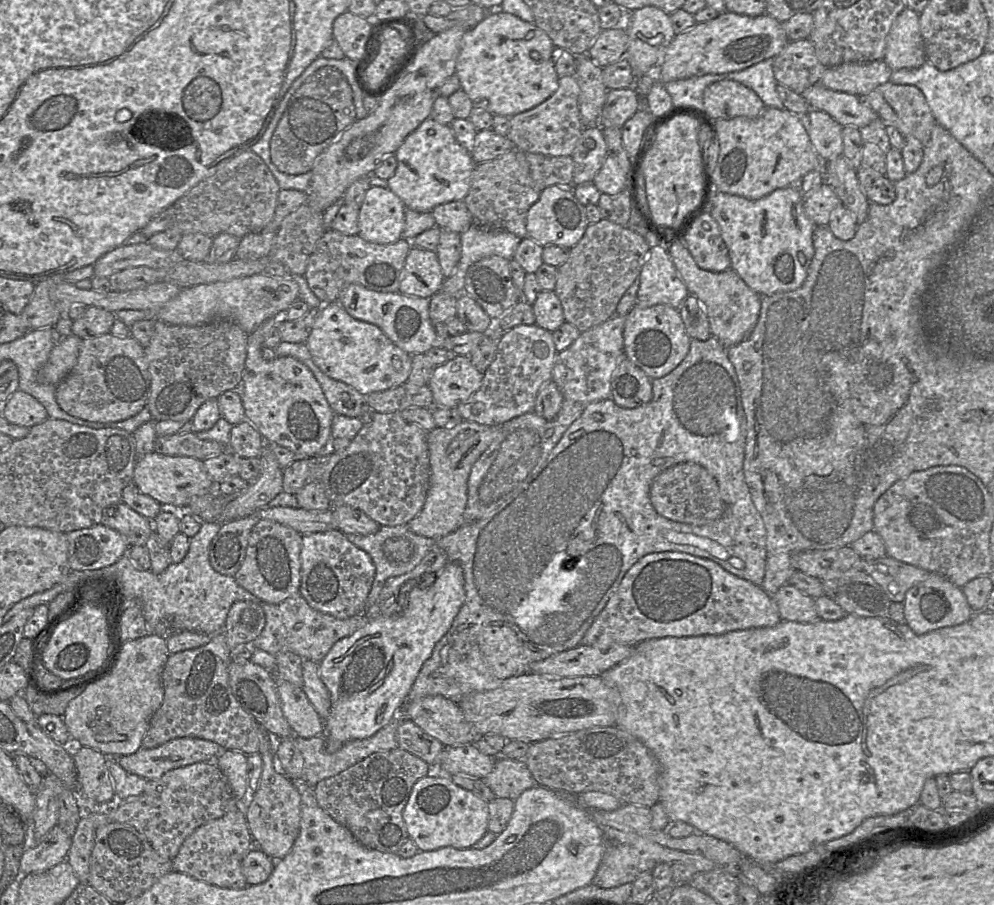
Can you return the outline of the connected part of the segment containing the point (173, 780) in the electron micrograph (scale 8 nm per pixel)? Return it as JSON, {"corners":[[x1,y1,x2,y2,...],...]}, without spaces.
{"corners":[[213,759,170,770,158,780,147,781,141,795,124,801,117,800,115,796,110,805,100,807,98,812,79,820,66,857,80,884,88,884,90,857,99,827,113,822,130,825,147,838,160,856,172,860,186,838,200,826,237,809,237,800]]}

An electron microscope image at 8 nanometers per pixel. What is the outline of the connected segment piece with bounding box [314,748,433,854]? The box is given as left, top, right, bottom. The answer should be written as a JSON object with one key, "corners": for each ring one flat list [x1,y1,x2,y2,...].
{"corners":[[397,748,374,753,340,774,320,781,314,787,314,795,318,805,336,822,347,828,363,846,380,852,397,854,400,847,410,838,402,812,413,785,432,772,432,767,425,761]]}

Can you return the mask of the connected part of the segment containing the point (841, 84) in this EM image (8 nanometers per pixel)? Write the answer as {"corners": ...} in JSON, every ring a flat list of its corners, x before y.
{"corners":[[884,60,844,63,828,67,819,84,833,91,864,96,888,82,892,71]]}

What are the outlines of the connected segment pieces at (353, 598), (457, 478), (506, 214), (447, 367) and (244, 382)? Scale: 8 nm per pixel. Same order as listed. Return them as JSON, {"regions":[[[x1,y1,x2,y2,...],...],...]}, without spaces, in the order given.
{"regions":[[[338,529,302,535,301,584,299,593,315,610,346,619,366,610,375,577,370,555,351,543]],[[463,420,452,428,435,427,426,434,430,462,430,483,423,508,407,526,417,535,439,539,464,524,467,482,473,464,493,442,500,425,482,425]],[[512,148,493,160,476,164,468,194,463,201,477,226,503,229,523,239,527,237,527,212,539,199,540,193,535,189,525,152]],[[451,355,449,359,432,370,428,386,434,399,434,407,454,409,467,401,482,384,483,374,472,365,469,356]],[[273,317,262,322,248,335,245,366,239,387,245,420,249,421,267,443,290,449,295,459,307,459,324,453,331,440,331,424,334,412,330,408,323,391,306,365,290,356,276,356,265,360,261,356,261,347,266,332,274,326,280,317]]]}

